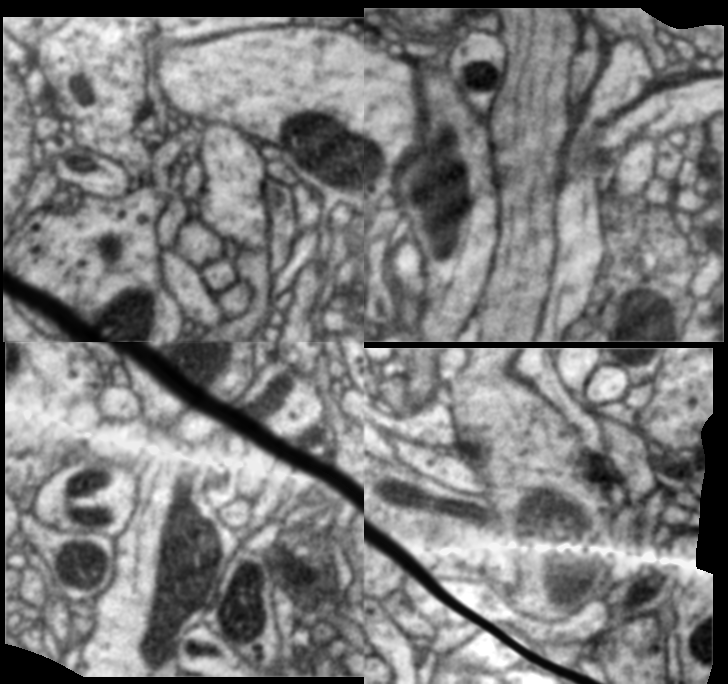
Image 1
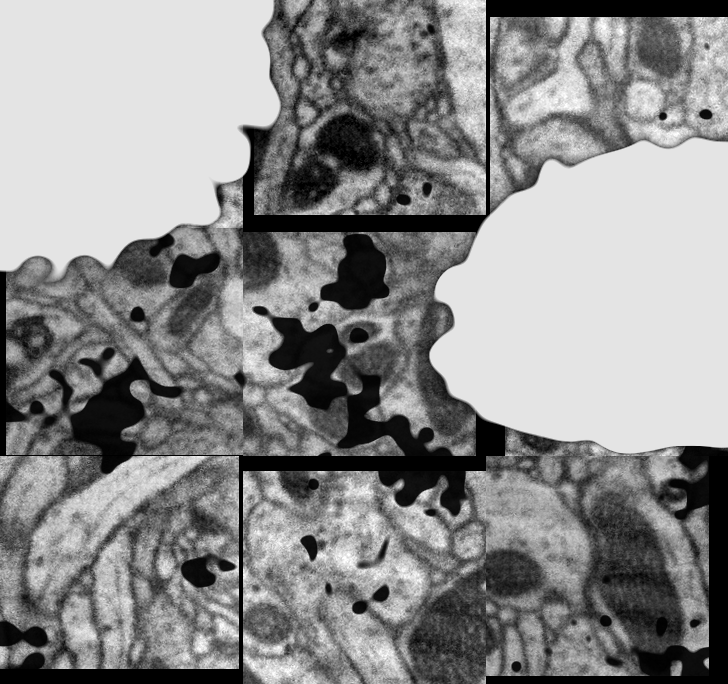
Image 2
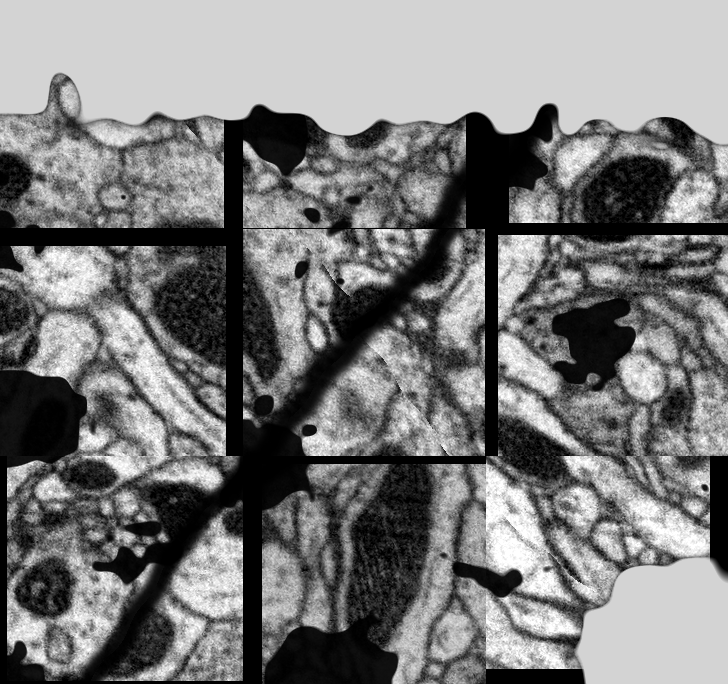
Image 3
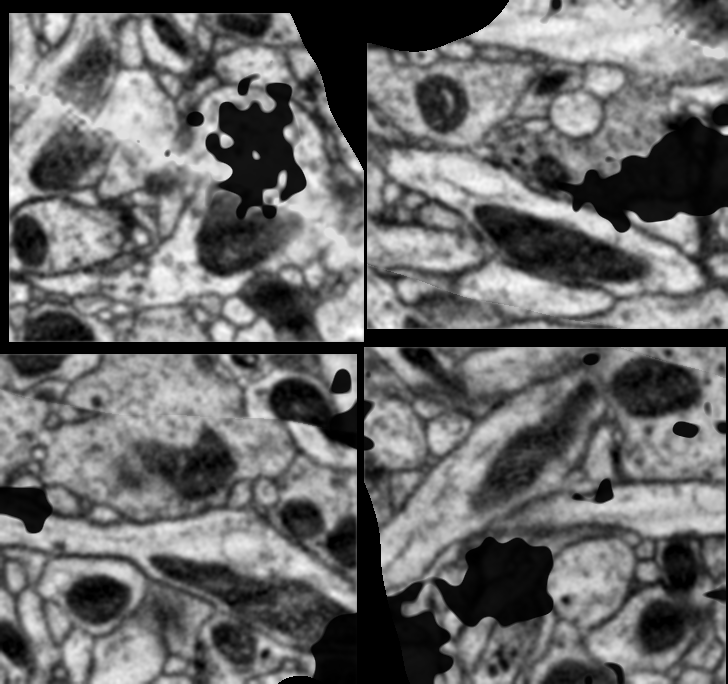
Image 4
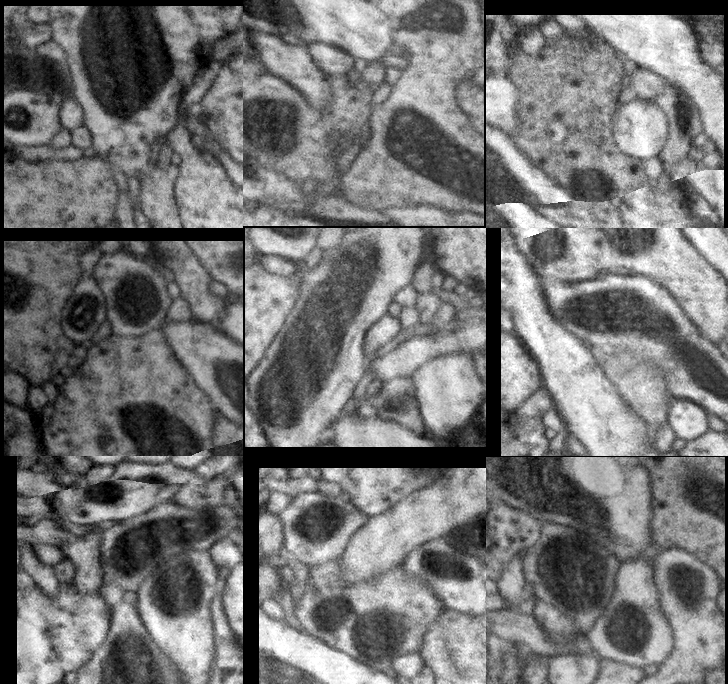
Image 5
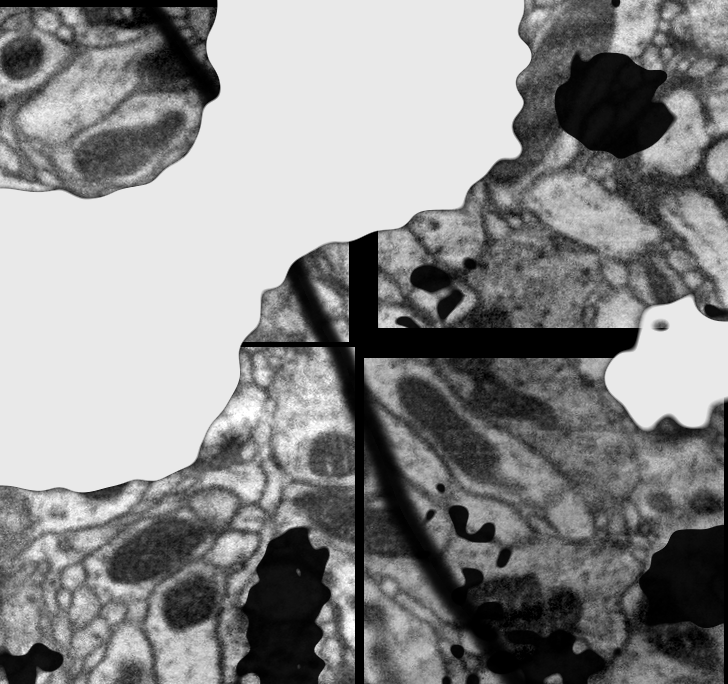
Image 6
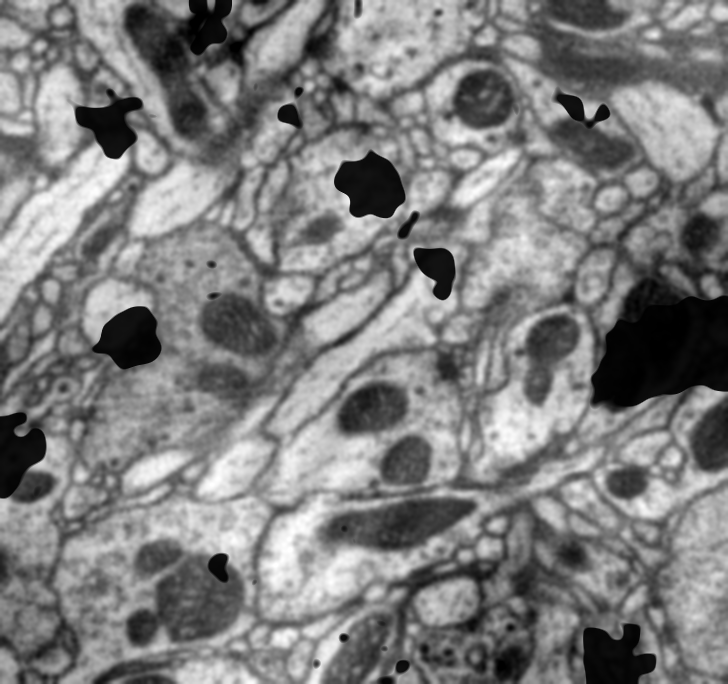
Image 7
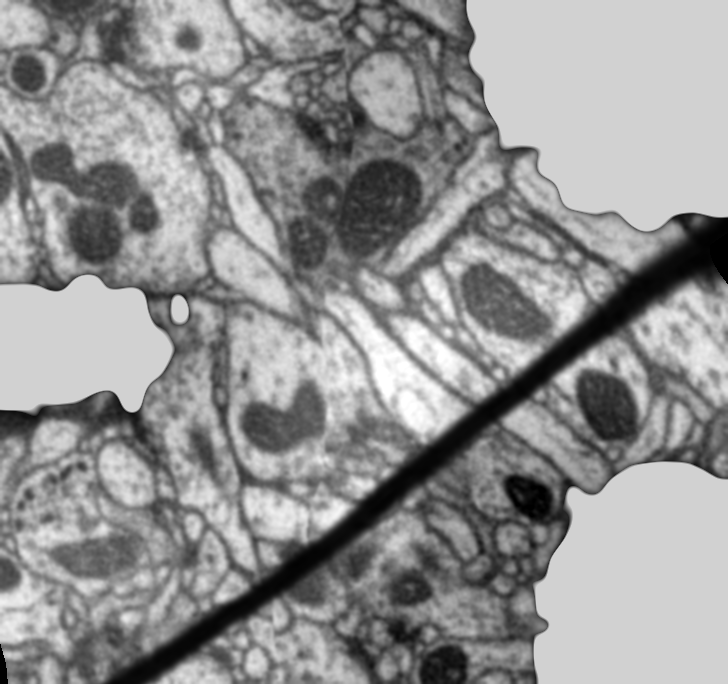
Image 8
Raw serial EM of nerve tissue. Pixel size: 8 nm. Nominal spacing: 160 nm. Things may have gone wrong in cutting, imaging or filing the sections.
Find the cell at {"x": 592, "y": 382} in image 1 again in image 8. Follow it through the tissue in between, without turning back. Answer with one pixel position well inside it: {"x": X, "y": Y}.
{"x": 383, "y": 85}

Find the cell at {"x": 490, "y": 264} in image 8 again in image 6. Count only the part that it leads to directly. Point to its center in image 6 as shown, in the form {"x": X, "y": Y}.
{"x": 341, "y": 252}

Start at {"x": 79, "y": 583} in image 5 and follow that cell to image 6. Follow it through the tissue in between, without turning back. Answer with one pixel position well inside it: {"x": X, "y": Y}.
{"x": 85, "y": 609}

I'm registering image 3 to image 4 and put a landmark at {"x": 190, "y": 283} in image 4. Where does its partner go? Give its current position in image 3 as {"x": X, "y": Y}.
{"x": 345, "y": 183}

